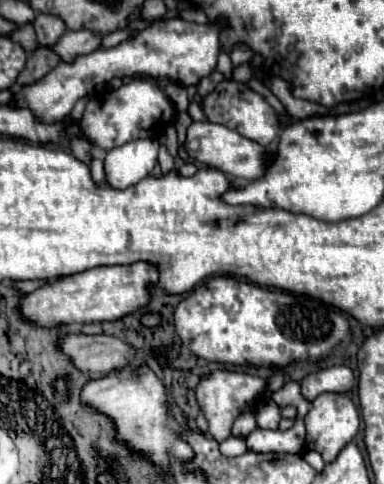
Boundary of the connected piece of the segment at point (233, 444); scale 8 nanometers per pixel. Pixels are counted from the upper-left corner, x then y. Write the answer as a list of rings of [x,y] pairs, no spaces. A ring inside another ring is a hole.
[[[231,436],[231,438],[227,438],[227,440],[221,442],[219,450],[221,450],[223,456],[227,456],[227,458],[235,458],[235,456],[245,454],[245,452],[247,452],[247,446],[245,446],[245,440],[243,440],[243,438],[235,438],[235,436]]]

